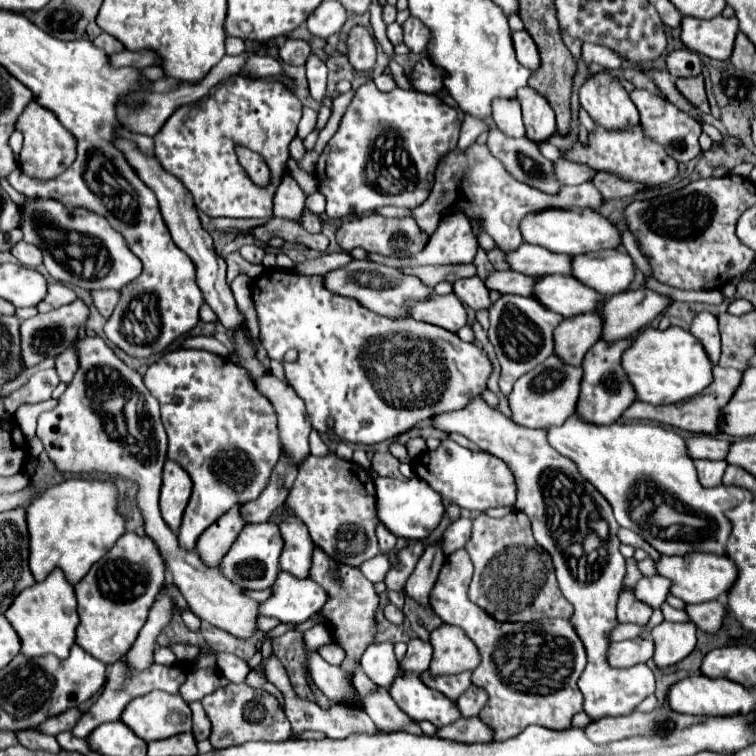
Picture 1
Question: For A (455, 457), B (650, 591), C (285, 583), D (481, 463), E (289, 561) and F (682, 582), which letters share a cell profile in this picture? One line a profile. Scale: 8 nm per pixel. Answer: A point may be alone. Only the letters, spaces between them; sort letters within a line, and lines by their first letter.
A D
B
C
E
F

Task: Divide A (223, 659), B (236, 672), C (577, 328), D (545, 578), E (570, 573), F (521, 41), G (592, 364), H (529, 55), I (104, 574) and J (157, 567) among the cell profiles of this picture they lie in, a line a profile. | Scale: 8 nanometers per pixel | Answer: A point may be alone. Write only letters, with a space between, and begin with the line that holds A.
A B
C
D
E
F H
G
I J

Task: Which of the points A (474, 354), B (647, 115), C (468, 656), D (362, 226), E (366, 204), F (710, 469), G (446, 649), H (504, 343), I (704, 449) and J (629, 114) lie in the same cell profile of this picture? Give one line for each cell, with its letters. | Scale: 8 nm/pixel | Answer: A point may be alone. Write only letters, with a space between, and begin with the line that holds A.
A
B
C G
D
E
F
H
I
J

